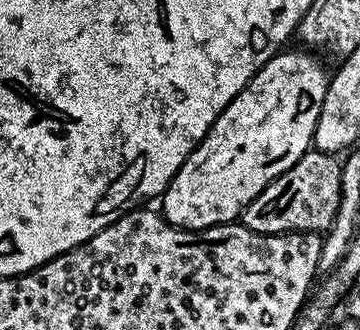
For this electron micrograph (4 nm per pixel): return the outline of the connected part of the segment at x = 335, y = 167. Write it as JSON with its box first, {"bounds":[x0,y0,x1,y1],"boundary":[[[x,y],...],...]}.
{"bounds":[243,149,342,235],"boundary":[[[314,149],[306,151],[292,167],[281,173],[281,177],[257,193],[257,197],[243,211],[243,226],[259,235],[325,233],[337,217],[342,172],[340,160],[334,154]]]}

